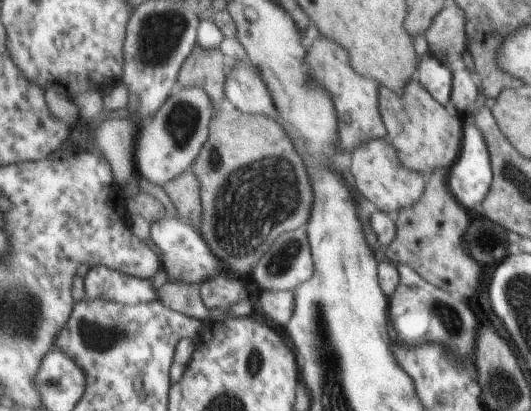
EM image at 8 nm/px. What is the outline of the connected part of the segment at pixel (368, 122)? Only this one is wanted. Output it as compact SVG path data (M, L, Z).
M319 37L313 41L308 55L308 65L310 67L310 76L313 76L316 84L323 86L333 98L338 113L338 132L340 139L338 146L342 151L350 151L353 153L361 144L368 143L369 140L385 138L388 135L388 129L384 122L384 117L380 112L380 85L376 79L357 73L352 66L350 55L347 53L344 45L339 45L328 37Z

